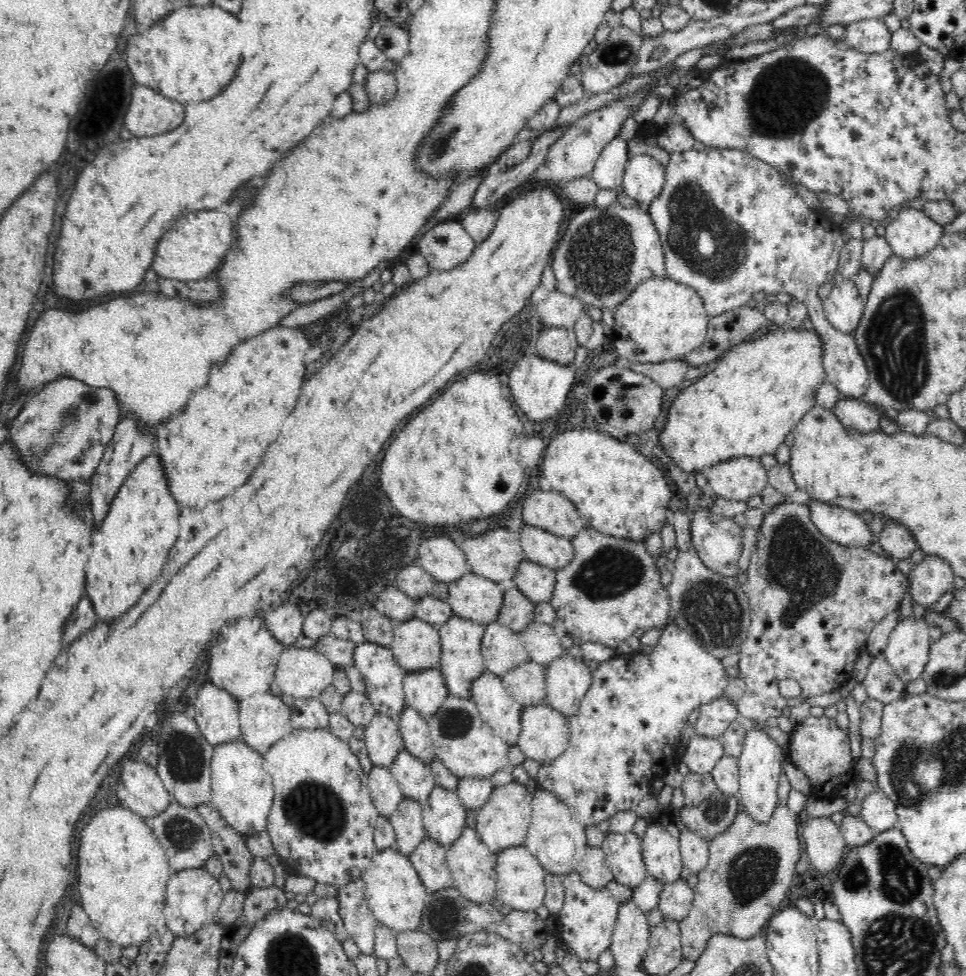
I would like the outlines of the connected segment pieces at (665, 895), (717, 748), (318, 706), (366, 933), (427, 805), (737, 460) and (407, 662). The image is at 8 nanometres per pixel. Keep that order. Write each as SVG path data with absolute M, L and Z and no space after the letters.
M686 879L676 880L672 884L665 884L660 892L658 909L662 911L662 918L680 921L686 918L692 902L694 902L694 889L688 886Z
M696 734L685 748L682 762L692 773L710 773L716 763L725 755L724 745L718 738Z
M319 697L296 699L289 706L295 728L326 729L329 726L329 712Z
M363 878L353 879L350 883L333 890L340 901L340 916L346 934L352 938L360 953L374 955L376 917L372 914L365 894Z
M435 786L428 795L426 802L421 804L423 826L428 838L432 838L447 847L460 838L466 824L467 808L462 805L457 791Z
M732 457L710 467L704 473L708 479L707 493L728 500L746 501L768 485L767 470L759 457Z
M418 617L395 624L390 648L396 662L406 671L438 668L441 657L439 631Z

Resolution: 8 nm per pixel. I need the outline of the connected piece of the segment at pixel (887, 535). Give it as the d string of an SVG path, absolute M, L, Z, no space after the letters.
M888 519L881 532L877 534L877 540L883 548L883 554L895 561L910 558L914 550L918 549L918 543L914 535L896 519Z

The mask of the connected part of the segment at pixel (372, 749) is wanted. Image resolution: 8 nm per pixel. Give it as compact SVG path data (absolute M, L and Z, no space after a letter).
M378 712L365 727L363 741L370 761L377 767L390 768L397 754L405 750L397 722Z

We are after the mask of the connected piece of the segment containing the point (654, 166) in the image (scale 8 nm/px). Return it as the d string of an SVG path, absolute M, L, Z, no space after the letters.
M648 154L632 156L624 168L623 192L639 204L649 206L660 194L666 182L664 178L664 166L658 160Z

